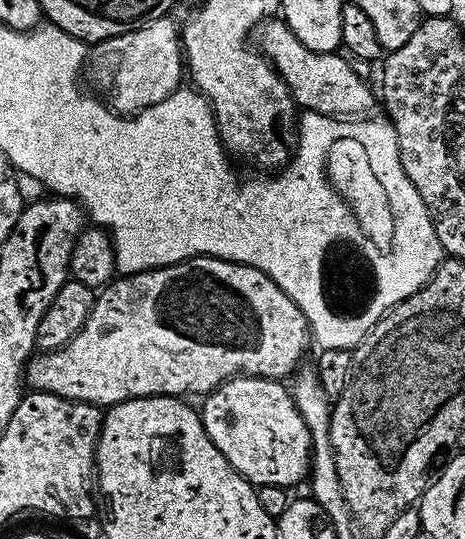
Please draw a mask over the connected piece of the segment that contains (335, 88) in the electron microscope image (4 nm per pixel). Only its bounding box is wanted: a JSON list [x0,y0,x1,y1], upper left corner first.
[259,17,378,117]

